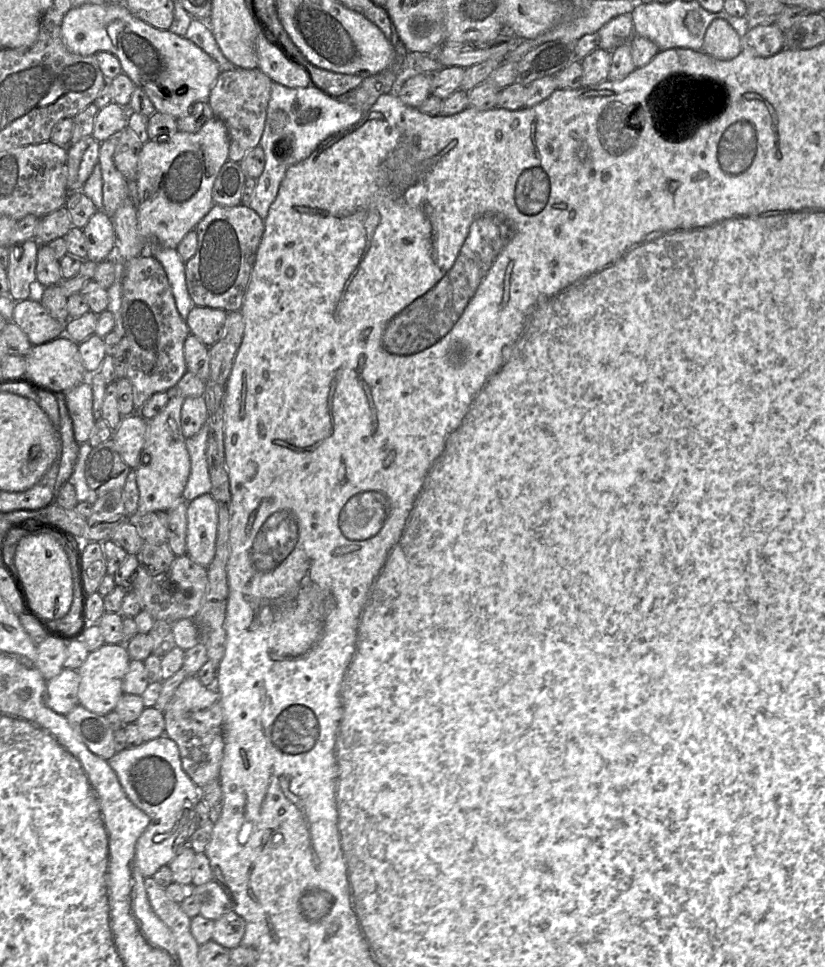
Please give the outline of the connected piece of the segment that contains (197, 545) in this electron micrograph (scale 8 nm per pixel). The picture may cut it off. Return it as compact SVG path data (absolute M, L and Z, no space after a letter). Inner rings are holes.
M210 493L187 502L187 555L208 567L216 551L218 507Z

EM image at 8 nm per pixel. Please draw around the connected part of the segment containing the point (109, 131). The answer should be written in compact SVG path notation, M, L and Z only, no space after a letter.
M115 102L106 105L96 115L92 136L101 143L118 135L128 126L128 114L128 107L121 107Z

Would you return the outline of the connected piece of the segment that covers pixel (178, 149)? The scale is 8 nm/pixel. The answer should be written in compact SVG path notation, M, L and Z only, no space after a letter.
M216 117L207 121L196 133L177 131L167 136L167 142L148 140L142 146L136 175L137 222L146 247L176 249L186 234L195 229L214 206L213 186L220 169L229 159L230 141L225 124Z

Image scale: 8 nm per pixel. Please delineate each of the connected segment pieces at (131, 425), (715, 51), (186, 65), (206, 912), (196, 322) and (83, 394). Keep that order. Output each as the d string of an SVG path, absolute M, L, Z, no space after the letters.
M135 412L124 416L119 426L114 430L112 439L122 459L131 468L139 465L140 453L146 442L148 421Z
M718 18L711 22L704 37L704 52L716 59L731 60L742 49L742 38L728 21Z
M125 3L85 4L69 10L62 21L61 37L66 47L81 56L100 51L113 54L136 87L148 96L156 111L179 119L198 101L208 101L221 73L216 61L184 36L157 29L137 18Z
M215 881L188 888L199 903L200 915L210 920L217 920L232 910L232 902L223 888Z
M194 306L186 318L190 334L208 347L212 346L225 334L227 314L222 309Z
M89 380L64 392L64 397L76 441L79 444L88 443L96 422L93 416L93 390Z

